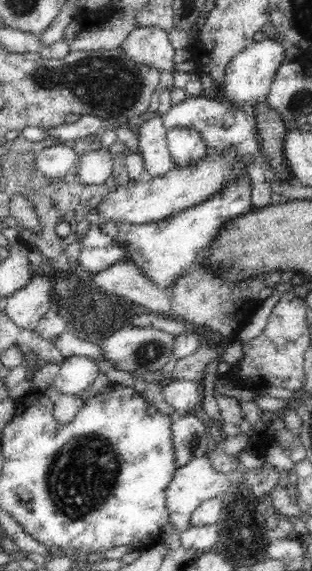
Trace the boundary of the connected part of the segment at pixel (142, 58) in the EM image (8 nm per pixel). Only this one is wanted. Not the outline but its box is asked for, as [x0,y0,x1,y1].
[120,27,176,72]

